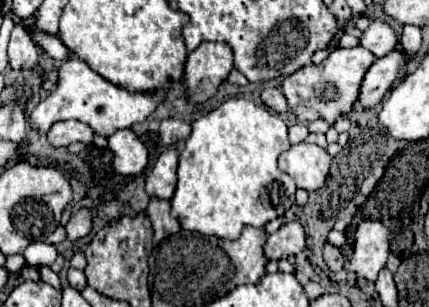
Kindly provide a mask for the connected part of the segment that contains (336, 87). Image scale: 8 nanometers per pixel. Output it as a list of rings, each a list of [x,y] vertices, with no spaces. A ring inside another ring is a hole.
[[[362,46],[336,48],[318,66],[310,64],[310,66],[296,70],[294,74],[286,76],[282,82],[282,92],[288,100],[290,110],[296,114],[298,120],[312,122],[316,118],[324,118],[326,122],[332,124],[336,120],[336,116],[352,110],[352,106],[358,98],[360,82],[374,60],[376,60],[374,54]]]

